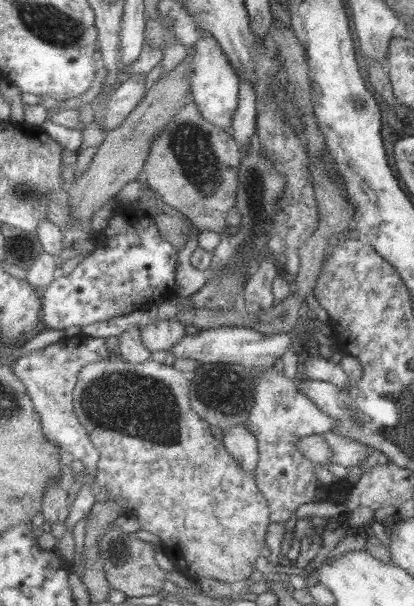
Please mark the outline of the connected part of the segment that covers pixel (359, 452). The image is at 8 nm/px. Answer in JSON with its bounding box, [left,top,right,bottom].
[325,431,371,468]

